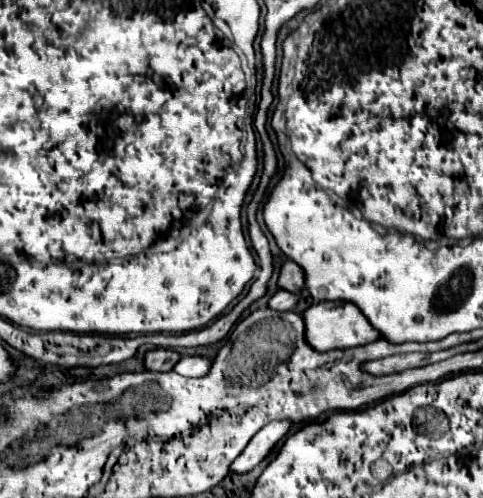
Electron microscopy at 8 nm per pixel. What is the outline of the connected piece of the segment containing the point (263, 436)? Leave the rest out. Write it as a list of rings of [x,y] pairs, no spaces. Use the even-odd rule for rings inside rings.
[[[284,420],[284,422],[270,422],[268,426],[264,426],[264,430],[260,430],[260,434],[256,434],[256,438],[252,438],[252,442],[240,454],[240,458],[236,458],[236,462],[230,466],[230,470],[232,472],[238,472],[238,474],[250,472],[290,432],[292,424],[294,422]]]

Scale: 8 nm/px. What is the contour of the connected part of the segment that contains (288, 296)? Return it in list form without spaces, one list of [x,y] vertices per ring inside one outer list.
[[[278,290],[272,298],[270,298],[270,308],[274,310],[292,310],[296,304],[298,304],[300,296],[298,294],[292,294],[288,290]]]

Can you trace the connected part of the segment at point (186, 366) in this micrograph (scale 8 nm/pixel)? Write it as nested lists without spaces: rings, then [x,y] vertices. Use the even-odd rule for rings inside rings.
[[[184,356],[174,368],[174,372],[188,376],[188,378],[208,376],[208,370],[212,370],[212,362],[208,358],[202,358],[202,356]]]

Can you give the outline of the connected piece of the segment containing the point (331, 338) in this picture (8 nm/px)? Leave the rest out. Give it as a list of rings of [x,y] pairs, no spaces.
[[[316,302],[304,312],[306,322],[306,340],[314,350],[326,352],[334,348],[352,348],[362,346],[364,342],[376,342],[380,334],[372,330],[370,322],[352,306],[352,302]]]

